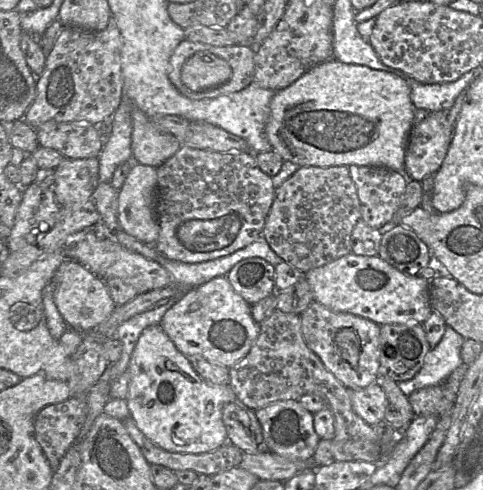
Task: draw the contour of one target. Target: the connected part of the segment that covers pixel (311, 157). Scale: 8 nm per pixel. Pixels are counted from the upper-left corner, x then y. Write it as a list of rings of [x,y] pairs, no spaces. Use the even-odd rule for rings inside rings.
[[[331,58],[307,70],[300,78],[284,89],[276,91],[270,102],[269,118],[266,124],[266,135],[274,152],[278,153],[283,161],[290,161],[299,167],[316,166],[374,166],[385,167],[400,172],[407,177],[405,172],[405,155],[409,134],[414,126],[415,106],[411,101],[411,90],[407,82],[398,75],[390,72],[372,69],[365,65],[347,64],[338,59]]]

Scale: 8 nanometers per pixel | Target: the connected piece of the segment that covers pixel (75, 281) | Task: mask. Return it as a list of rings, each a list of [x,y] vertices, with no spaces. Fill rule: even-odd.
[[[65,259],[56,270],[51,281],[54,282],[56,307],[65,322],[76,331],[88,332],[95,329],[116,308],[104,280],[75,260]]]

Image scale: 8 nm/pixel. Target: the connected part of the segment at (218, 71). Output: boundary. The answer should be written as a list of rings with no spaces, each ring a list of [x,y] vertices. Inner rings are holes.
[[[197,52],[184,64],[181,79],[193,92],[214,90],[230,80],[232,69],[221,57],[209,52]]]

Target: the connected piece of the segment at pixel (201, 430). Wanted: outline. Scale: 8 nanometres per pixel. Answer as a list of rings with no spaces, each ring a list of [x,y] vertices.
[[[160,324],[143,330],[126,372],[130,416],[153,443],[169,452],[190,454],[214,451],[228,443],[222,410],[225,404],[238,401],[233,389],[200,377]]]

